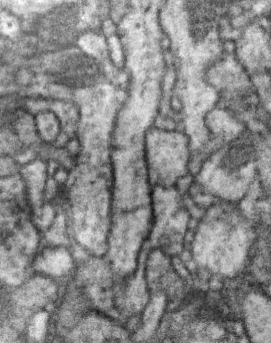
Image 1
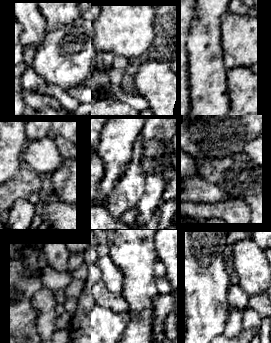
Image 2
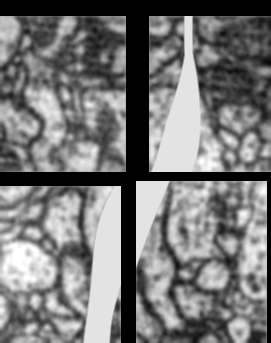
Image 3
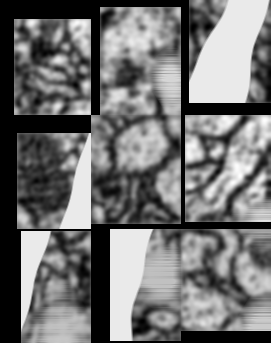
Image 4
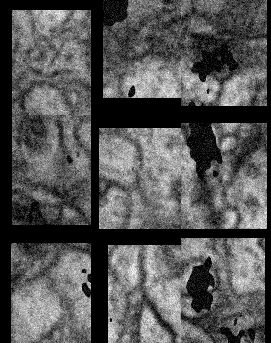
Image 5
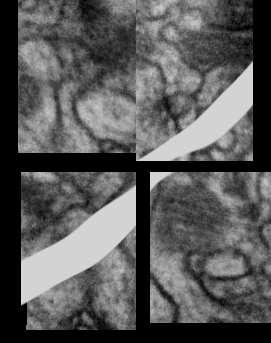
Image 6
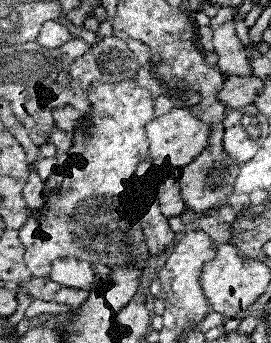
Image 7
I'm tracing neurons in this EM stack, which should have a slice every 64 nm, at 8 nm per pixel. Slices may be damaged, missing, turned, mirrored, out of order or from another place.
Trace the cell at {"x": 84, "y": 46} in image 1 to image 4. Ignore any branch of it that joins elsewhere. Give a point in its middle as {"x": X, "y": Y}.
{"x": 71, "y": 163}

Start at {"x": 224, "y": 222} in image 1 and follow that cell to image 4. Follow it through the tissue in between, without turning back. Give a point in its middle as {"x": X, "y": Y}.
{"x": 140, "y": 149}

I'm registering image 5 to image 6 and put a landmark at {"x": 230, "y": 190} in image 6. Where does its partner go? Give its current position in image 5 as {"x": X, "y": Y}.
{"x": 198, "y": 200}

